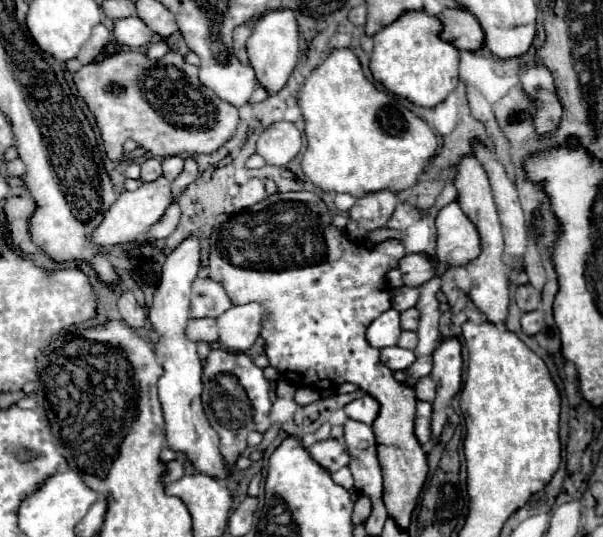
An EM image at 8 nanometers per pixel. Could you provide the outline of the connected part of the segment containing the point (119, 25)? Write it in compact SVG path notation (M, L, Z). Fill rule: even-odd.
M139 16L115 20L113 34L115 34L119 44L129 46L129 48L143 48L153 38L153 32L149 30L149 26Z

